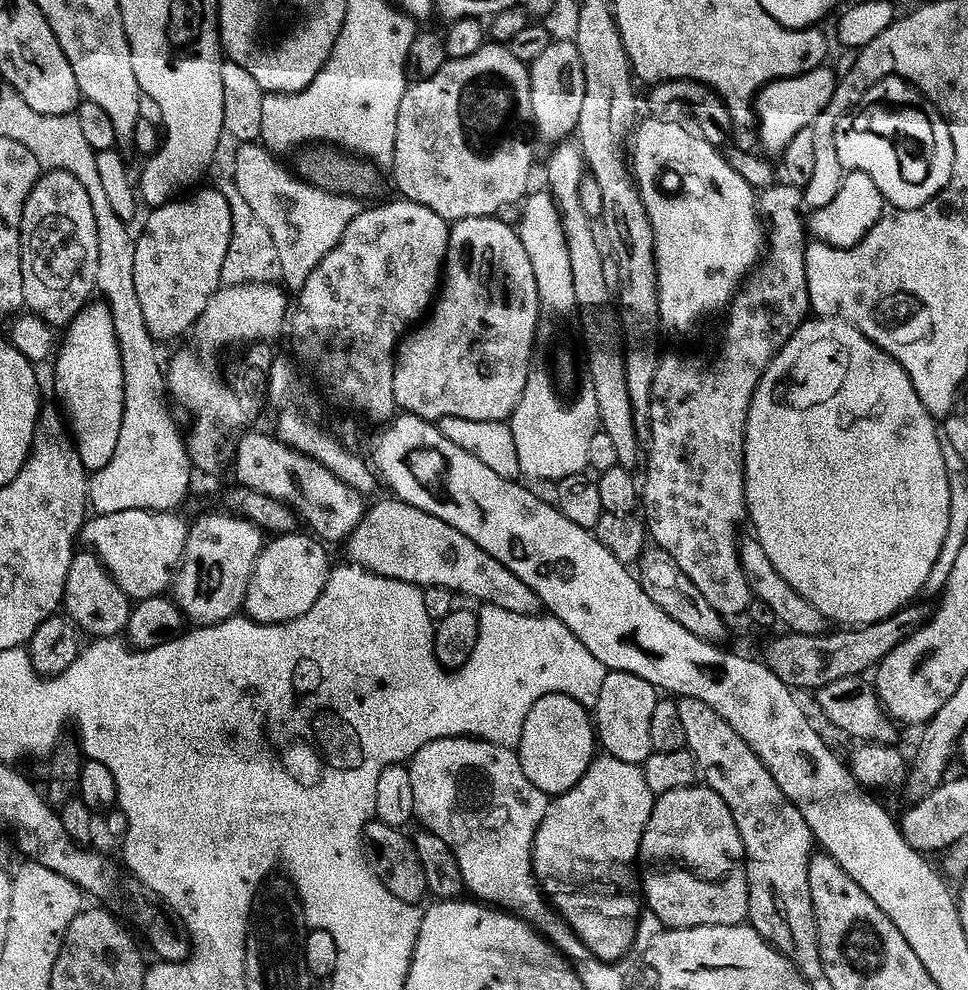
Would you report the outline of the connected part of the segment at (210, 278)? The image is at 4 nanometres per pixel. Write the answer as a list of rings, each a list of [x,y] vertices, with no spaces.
[[[215,186],[197,187],[191,194],[173,198],[168,203],[153,207],[148,213],[144,229],[135,237],[134,290],[138,290],[138,303],[142,306],[142,318],[157,341],[172,340],[191,329],[206,310],[206,302],[221,287],[222,258],[230,246],[230,206]]]

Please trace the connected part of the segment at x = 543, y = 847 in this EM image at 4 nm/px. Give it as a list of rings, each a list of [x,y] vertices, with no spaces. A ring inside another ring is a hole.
[[[600,754],[589,764],[588,768],[582,774],[582,778],[578,778],[578,782],[574,786],[570,786],[570,790],[551,797],[546,814],[534,834],[534,842],[532,843],[532,869],[536,875],[537,884],[543,890],[549,905],[555,908],[559,916],[572,927],[574,934],[578,934],[580,941],[600,960],[616,961],[621,957],[627,957],[630,952],[628,947],[631,946],[632,939],[636,936],[636,919],[640,916],[640,908],[642,912],[642,896],[638,891],[638,857],[640,855],[642,834],[646,830],[646,822],[652,813],[653,799],[654,794],[650,790],[650,786],[646,786],[646,778],[644,777],[644,770],[641,765],[622,762],[613,756]]]

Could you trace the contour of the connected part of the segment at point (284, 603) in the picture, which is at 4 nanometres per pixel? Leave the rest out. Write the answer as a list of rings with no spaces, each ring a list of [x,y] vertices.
[[[297,530],[273,535],[260,549],[260,557],[256,559],[256,564],[252,568],[252,577],[246,586],[243,615],[257,620],[259,624],[281,624],[306,614],[306,610],[314,606],[318,594],[322,594],[322,586],[328,577],[330,563],[328,564],[328,552],[324,549],[327,547],[315,535],[303,536],[302,532]]]

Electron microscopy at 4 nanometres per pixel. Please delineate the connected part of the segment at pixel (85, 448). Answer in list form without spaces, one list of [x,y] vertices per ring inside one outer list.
[[[89,302],[63,329],[64,341],[59,341],[55,353],[56,373],[52,384],[63,405],[62,412],[76,444],[84,471],[91,474],[102,470],[114,458],[118,434],[122,431],[124,409],[124,375],[120,347],[116,341],[114,318],[107,303]]]

